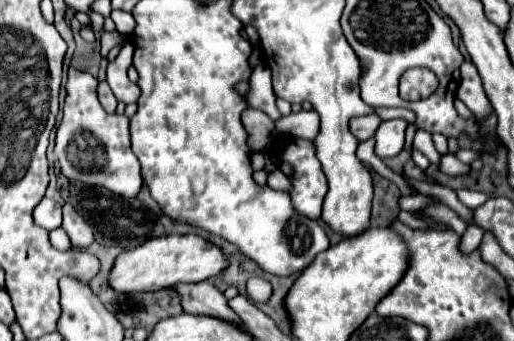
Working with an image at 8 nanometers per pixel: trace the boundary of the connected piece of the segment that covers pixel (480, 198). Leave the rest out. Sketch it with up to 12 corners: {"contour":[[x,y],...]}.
{"contour":[[458,189],[456,195],[466,207],[480,207],[486,193]]}

